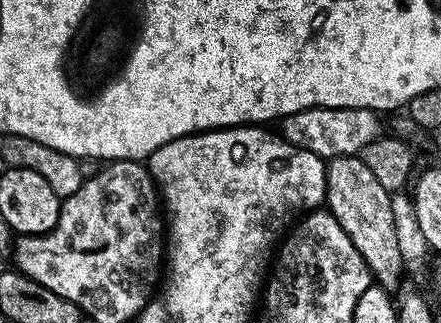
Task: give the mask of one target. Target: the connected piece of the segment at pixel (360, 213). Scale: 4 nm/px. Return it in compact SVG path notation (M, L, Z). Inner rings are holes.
M346 154L327 162L326 209L345 228L345 236L353 240L353 248L361 252L372 279L387 290L398 291L405 275L400 249L397 246L396 225L393 224L392 191L381 188L381 184L369 172L362 157Z

